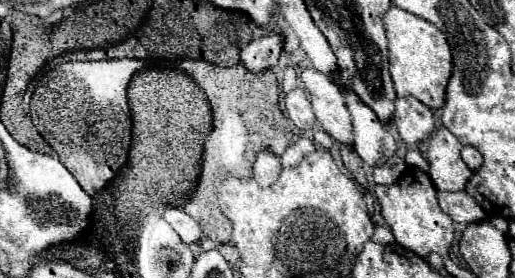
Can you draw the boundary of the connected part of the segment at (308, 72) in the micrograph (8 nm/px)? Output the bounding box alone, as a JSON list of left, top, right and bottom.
[300,69,354,149]

